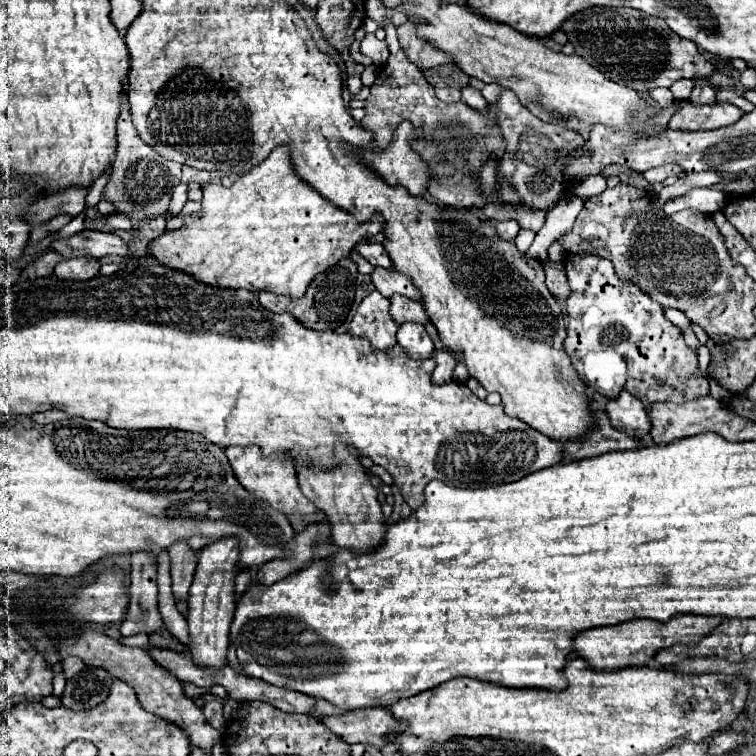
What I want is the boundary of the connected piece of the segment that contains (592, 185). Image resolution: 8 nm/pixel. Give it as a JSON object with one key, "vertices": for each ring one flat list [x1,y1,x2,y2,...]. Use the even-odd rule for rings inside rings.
{"vertices":[[591,175,591,177,585,177,585,181,579,181,579,185,575,185,575,195,583,197,583,199,589,199,593,195,599,195,605,191,605,177,601,175]]}

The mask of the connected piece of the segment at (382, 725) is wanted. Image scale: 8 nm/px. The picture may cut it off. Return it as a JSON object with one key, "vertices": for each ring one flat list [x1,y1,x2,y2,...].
{"vertices":[[383,707,355,709,345,715,325,717,323,725,347,743,371,743,377,749,387,745,387,741,383,741,387,733,399,733,399,729,403,729,403,721,395,721,391,711]]}

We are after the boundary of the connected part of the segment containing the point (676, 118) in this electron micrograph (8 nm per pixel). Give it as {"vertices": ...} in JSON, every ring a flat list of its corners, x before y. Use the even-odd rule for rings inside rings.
{"vertices":[[681,101,677,111,673,113,669,127,671,129,685,129,685,131,705,131,705,129,719,129,723,125,735,123,743,115,731,103,713,103,713,105,695,105,691,101]]}

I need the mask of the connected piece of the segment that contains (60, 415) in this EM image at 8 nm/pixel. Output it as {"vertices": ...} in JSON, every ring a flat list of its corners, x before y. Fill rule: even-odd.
{"vertices":[[52,409,45,411,45,413,35,413,31,419,33,419,35,423,55,423,55,421,67,419,67,413,59,409]]}

